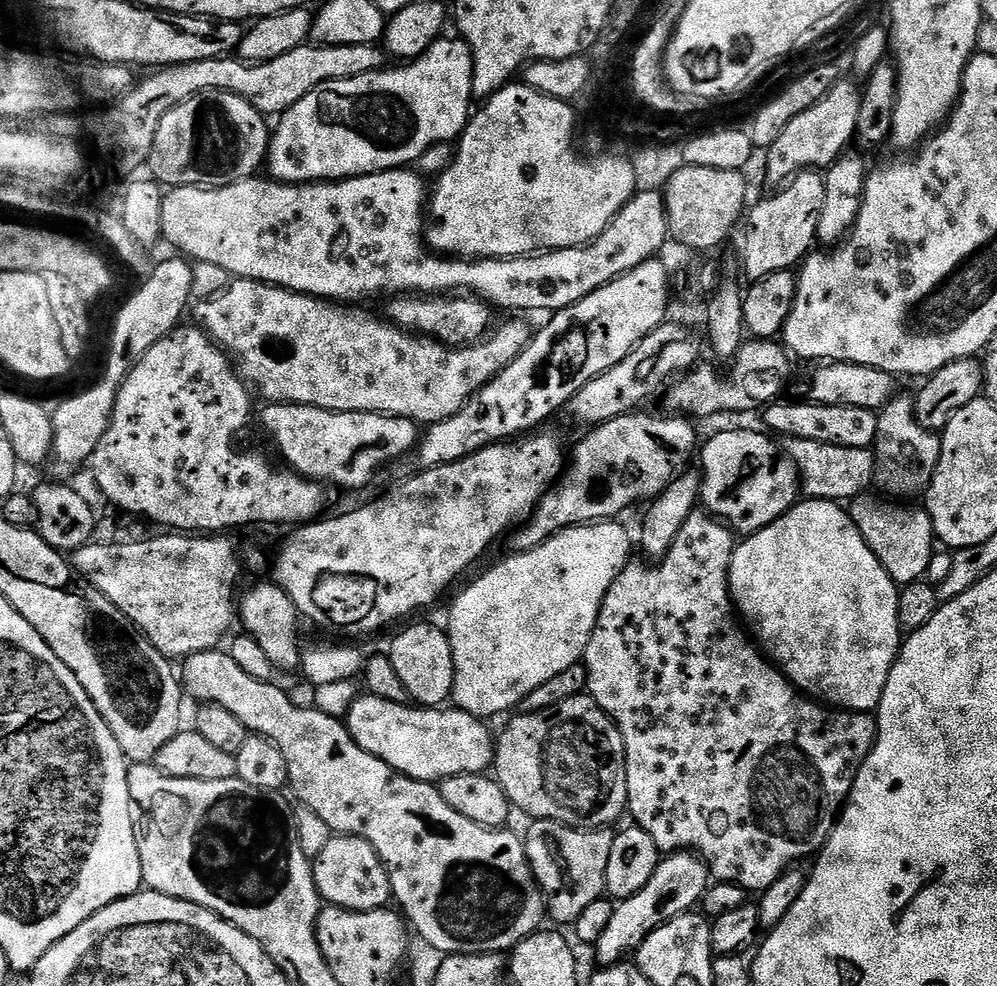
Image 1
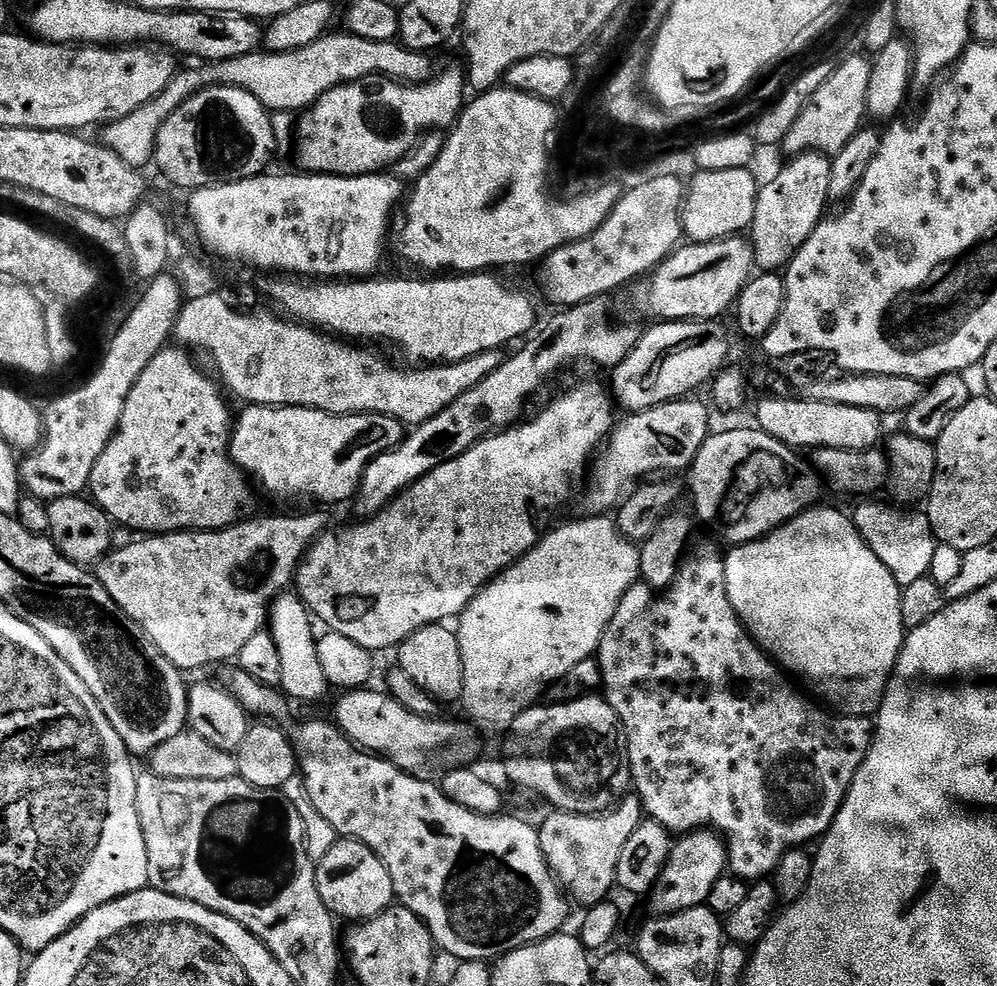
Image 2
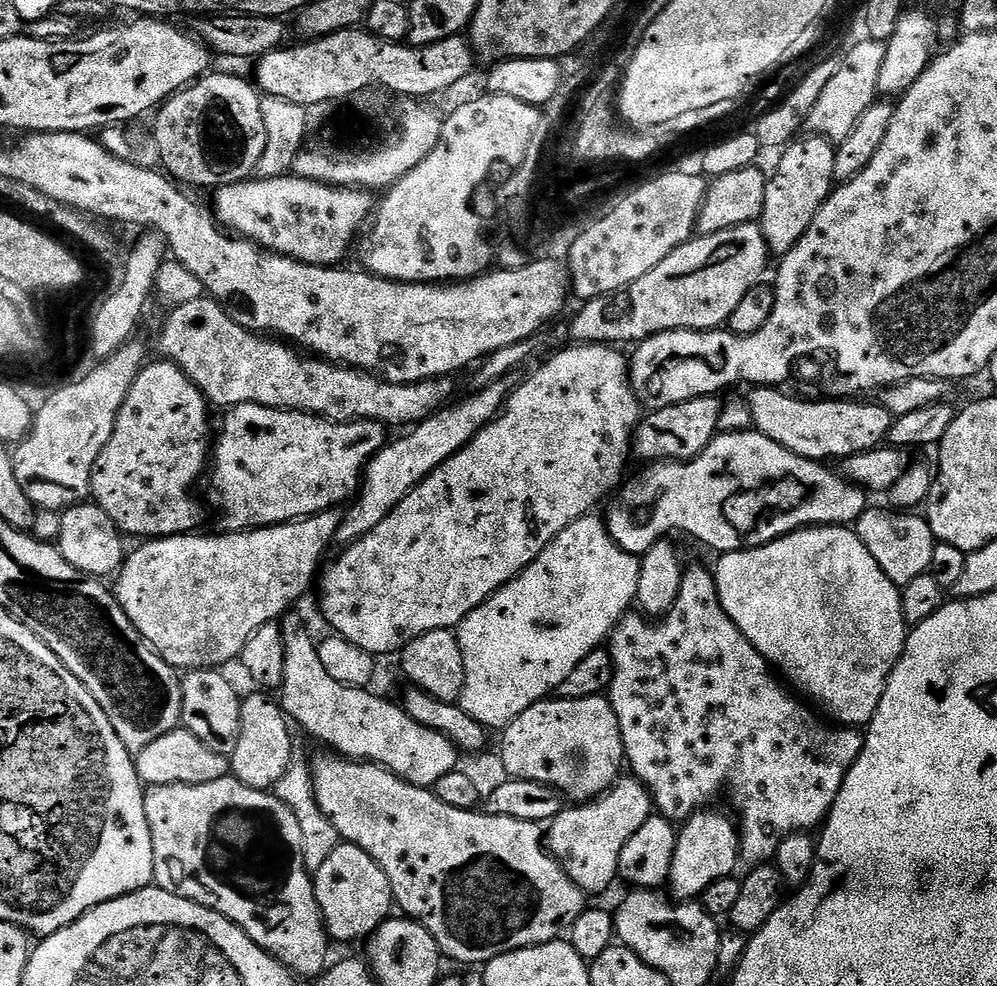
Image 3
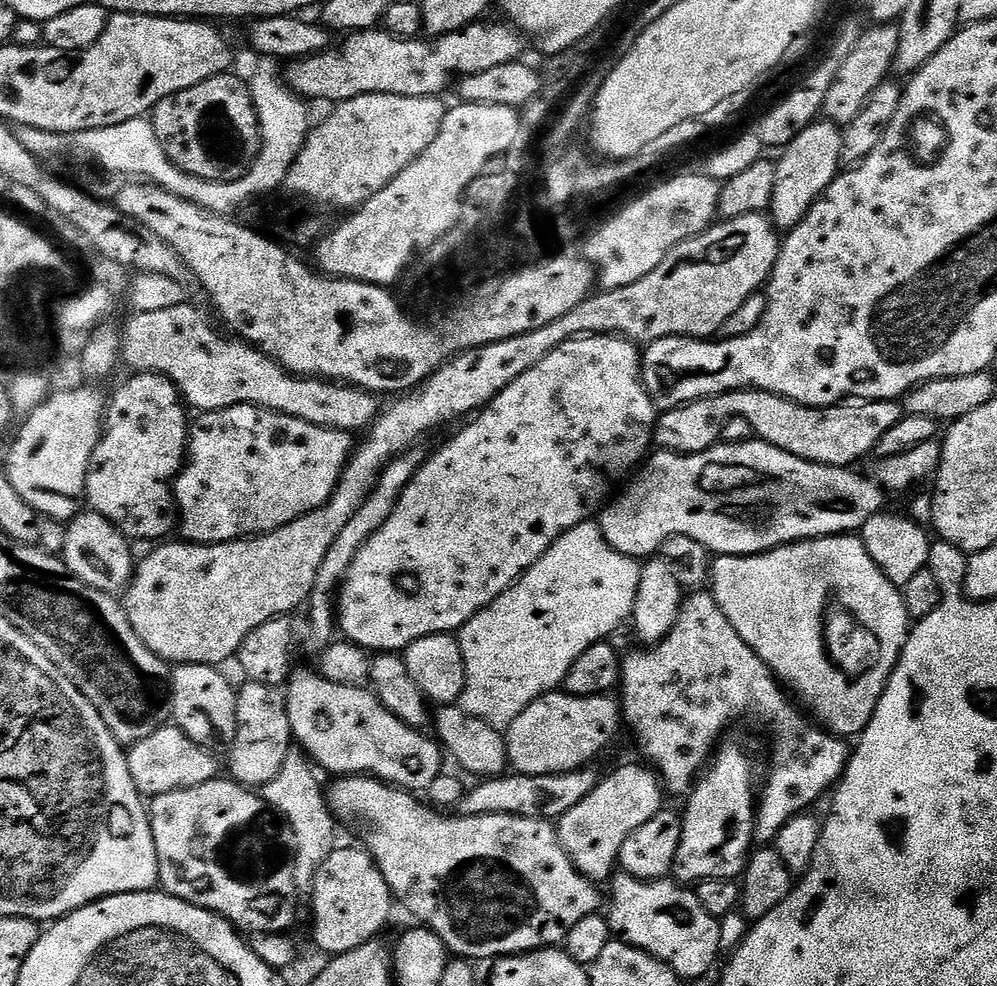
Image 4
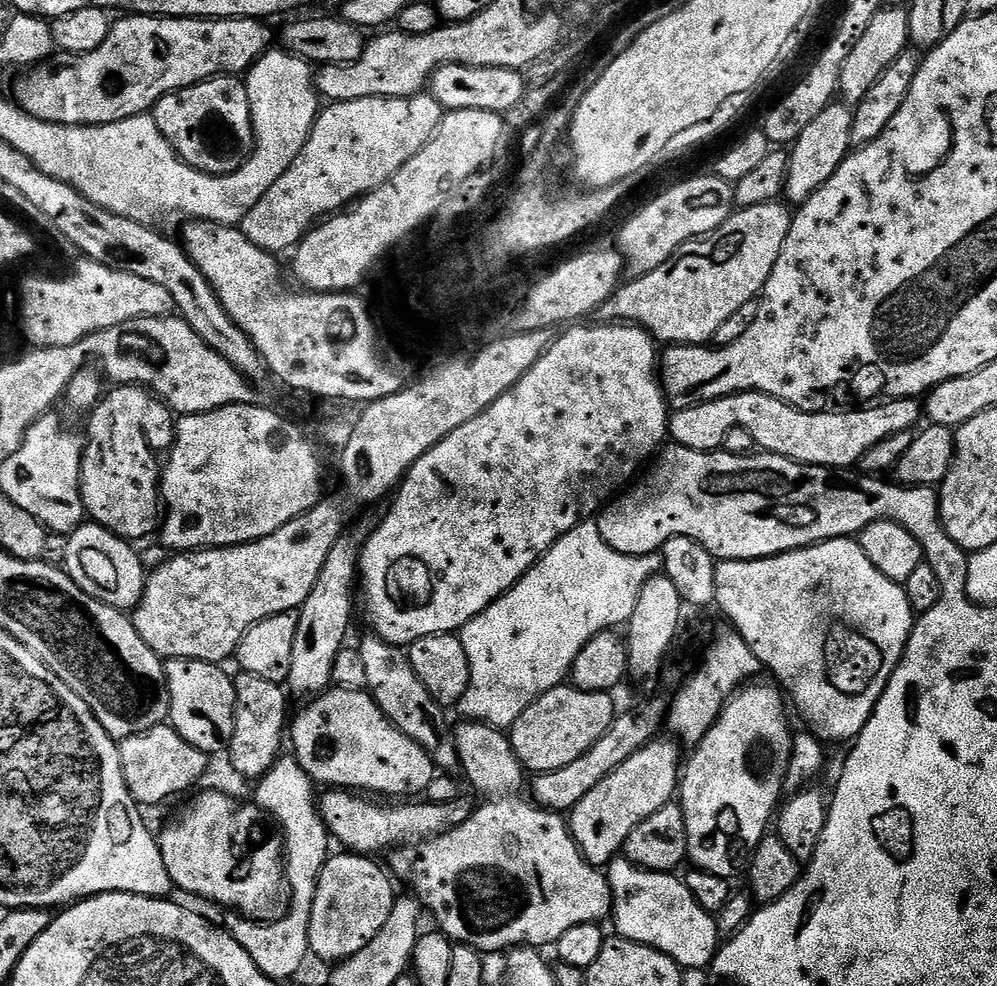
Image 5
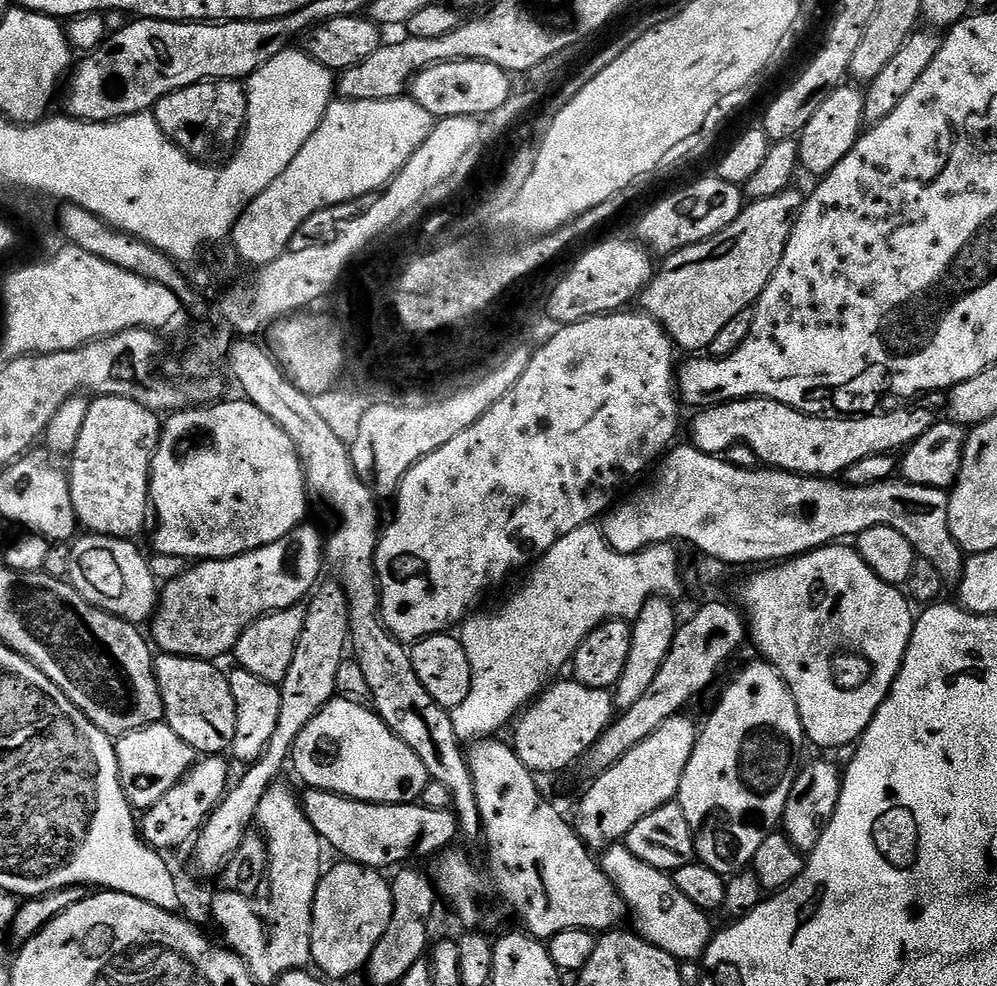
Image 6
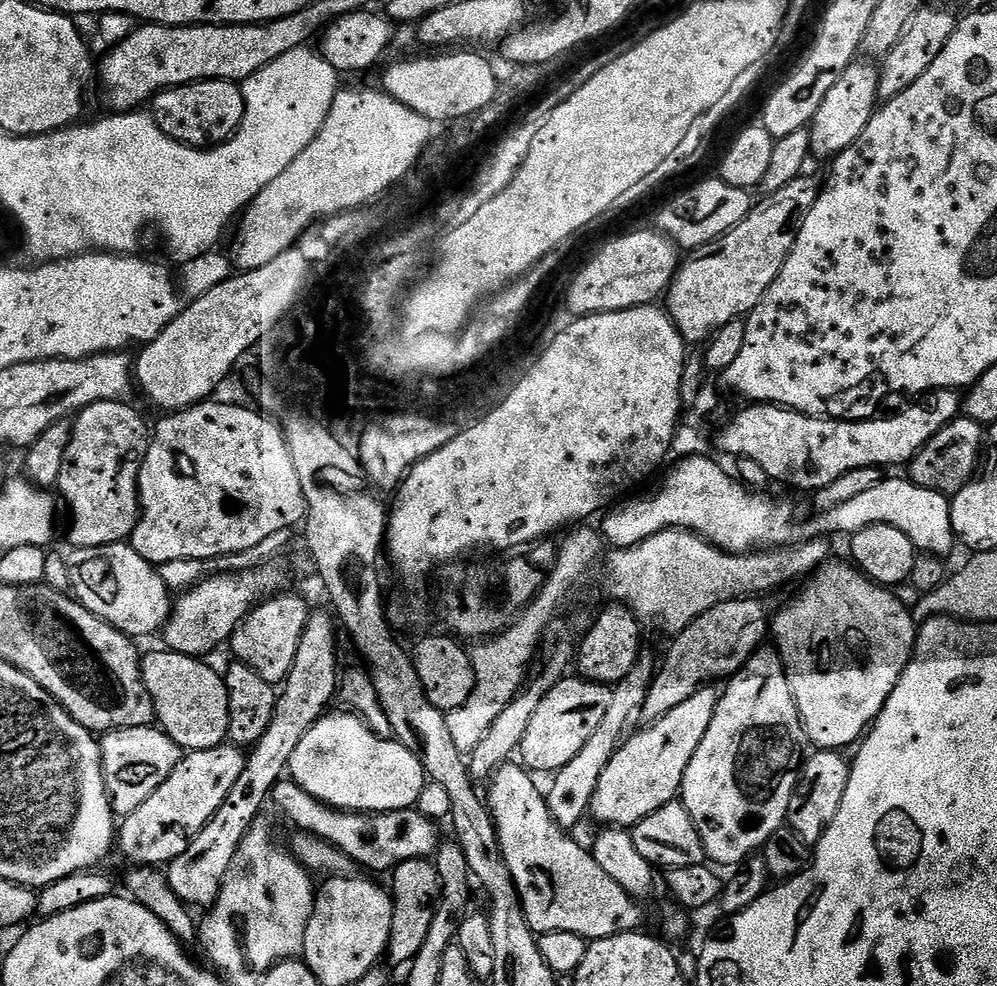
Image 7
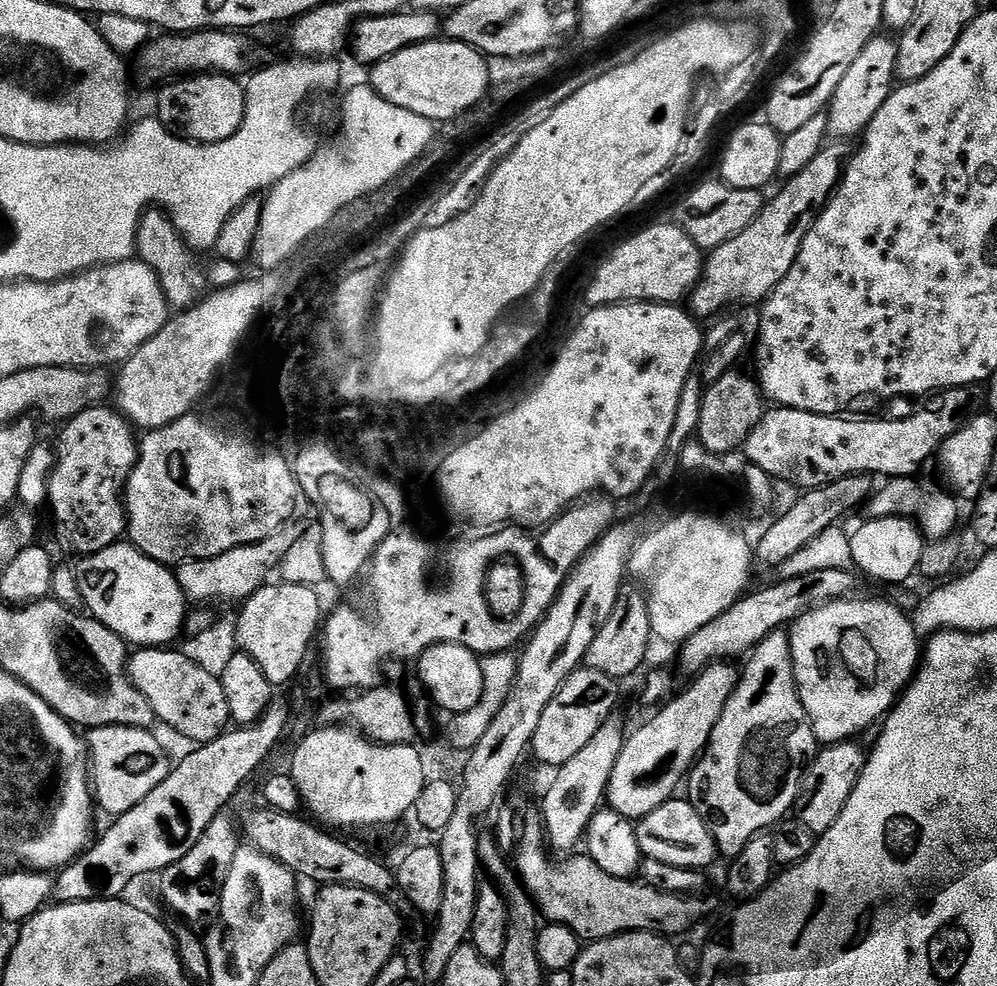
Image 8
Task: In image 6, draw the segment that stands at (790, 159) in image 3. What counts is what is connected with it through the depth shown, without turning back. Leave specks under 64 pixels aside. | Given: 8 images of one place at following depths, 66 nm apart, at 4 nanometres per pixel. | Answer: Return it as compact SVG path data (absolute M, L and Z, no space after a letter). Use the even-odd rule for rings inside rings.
M841 86L832 91L826 102L814 110L814 118L806 122L804 131L798 137L800 168L815 178L823 178L827 172L834 170L834 166L838 166L838 162L842 162L842 158L846 158L846 154L850 154L865 127L863 91L859 87L848 87Z

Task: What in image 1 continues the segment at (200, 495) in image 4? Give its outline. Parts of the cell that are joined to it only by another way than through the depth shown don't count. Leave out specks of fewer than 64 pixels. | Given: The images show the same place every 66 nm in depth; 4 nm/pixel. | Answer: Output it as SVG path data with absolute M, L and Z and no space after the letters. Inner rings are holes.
M272 402L264 412L264 428L270 439L276 443L285 465L300 476L309 480L323 482L325 485L337 484L340 488L364 488L376 476L379 468L387 466L391 460L400 460L411 453L418 444L418 425L414 420L401 416L384 416L381 412L331 412L315 408L313 404L285 404Z

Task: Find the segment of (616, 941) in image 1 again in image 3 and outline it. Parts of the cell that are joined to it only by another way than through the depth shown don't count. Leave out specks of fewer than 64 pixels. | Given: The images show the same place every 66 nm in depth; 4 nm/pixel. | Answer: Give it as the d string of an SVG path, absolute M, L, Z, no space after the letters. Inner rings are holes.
M712 810L693 812L691 818L683 821L676 838L668 884L672 888L671 895L680 902L692 902L703 897L710 882L718 882L718 878L733 875L737 871L736 864L741 863L737 821L731 815L728 817L720 812L708 811Z

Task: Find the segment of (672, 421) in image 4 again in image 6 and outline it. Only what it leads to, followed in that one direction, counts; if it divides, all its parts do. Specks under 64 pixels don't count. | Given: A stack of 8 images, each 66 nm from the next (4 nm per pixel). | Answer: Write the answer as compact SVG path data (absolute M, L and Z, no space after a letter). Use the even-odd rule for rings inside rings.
M932 394L927 397L928 404L916 404L920 402L908 402L905 408L896 408L893 412L880 412L877 416L852 416L849 420L832 420L836 418L829 418L827 415L823 416L808 416L804 412L794 410L790 406L786 406L782 402L774 402L773 400L766 400L763 398L749 398L747 400L729 400L723 404L714 404L705 407L692 420L692 440L690 440L691 447L697 448L700 452L705 452L711 456L720 456L724 454L728 448L735 444L745 444L751 450L754 450L754 454L757 456L761 465L769 468L781 468L783 472L793 472L799 476L822 476L825 478L839 477L850 466L854 466L854 462L862 462L862 458L870 458L874 454L896 454L901 450L905 450L918 438L921 438L922 434L926 433L932 426L938 421L938 415L936 415L936 407L941 407L942 400L939 395Z

